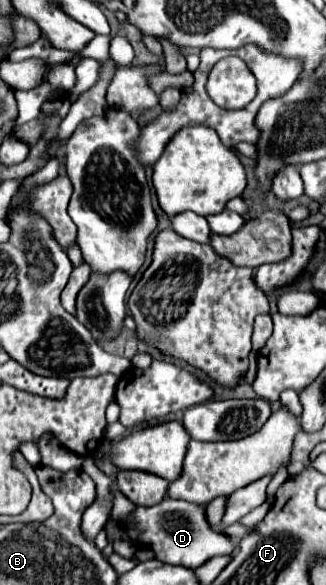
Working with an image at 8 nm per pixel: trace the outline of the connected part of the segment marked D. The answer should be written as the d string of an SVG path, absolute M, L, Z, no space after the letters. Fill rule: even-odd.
M164 497L154 507L136 507L130 521L124 523L128 529L138 531L138 545L148 547L154 551L154 557L168 565L180 565L186 569L198 569L212 557L220 555L234 555L238 549L232 539L222 533L220 529L214 529L210 521L206 521L206 509L202 505L194 505L180 499Z

